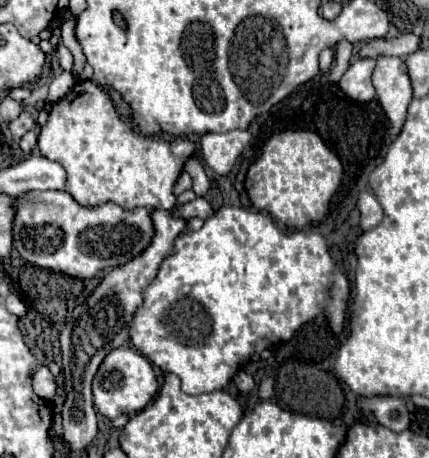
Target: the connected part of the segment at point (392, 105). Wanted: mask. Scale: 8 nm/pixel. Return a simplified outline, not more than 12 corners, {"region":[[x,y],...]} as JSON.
{"region":[[380,55],[372,75],[378,101],[400,133],[412,87],[400,57]]}

